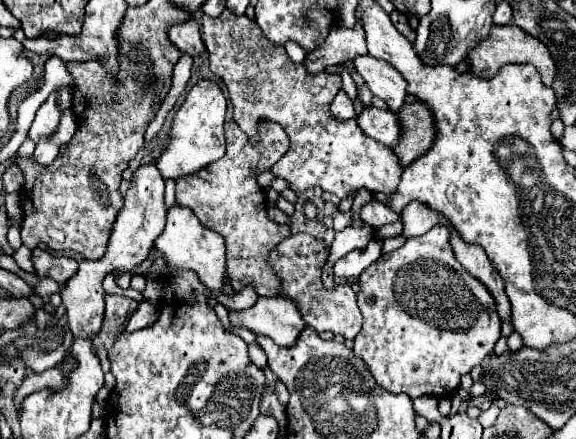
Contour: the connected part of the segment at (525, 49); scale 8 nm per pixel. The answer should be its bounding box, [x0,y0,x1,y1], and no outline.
[468,25,554,85]

